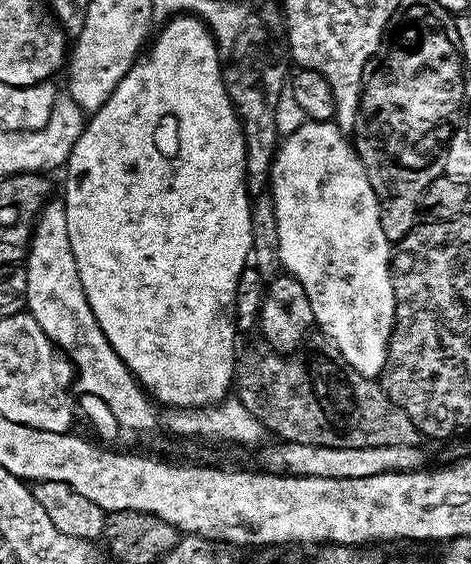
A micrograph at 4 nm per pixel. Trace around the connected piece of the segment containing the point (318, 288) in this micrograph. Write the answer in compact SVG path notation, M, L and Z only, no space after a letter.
M306 121L292 135L286 136L280 142L279 150L275 153L275 160L271 166L269 180L269 194L275 212L277 213L277 241L279 242L279 261L282 270L292 275L305 289L309 297L309 305L313 309L315 327L323 330L335 342L340 351L342 362L357 373L375 379L382 376L383 366L387 360L387 342L391 340L391 331L395 327L395 281L393 278L393 245L385 237L385 229L381 229L381 213L379 212L379 199L375 196L373 185L369 185L369 177L365 173L365 165L355 151L352 140L339 128L338 123L316 123Z

